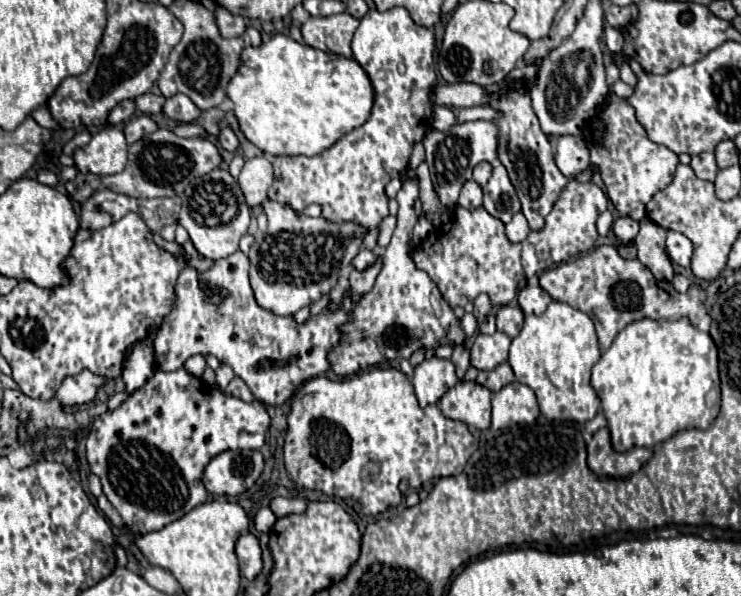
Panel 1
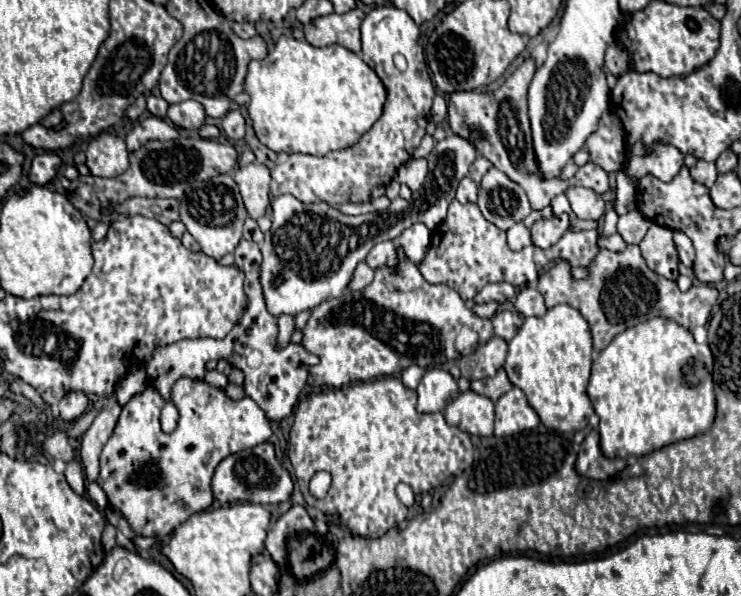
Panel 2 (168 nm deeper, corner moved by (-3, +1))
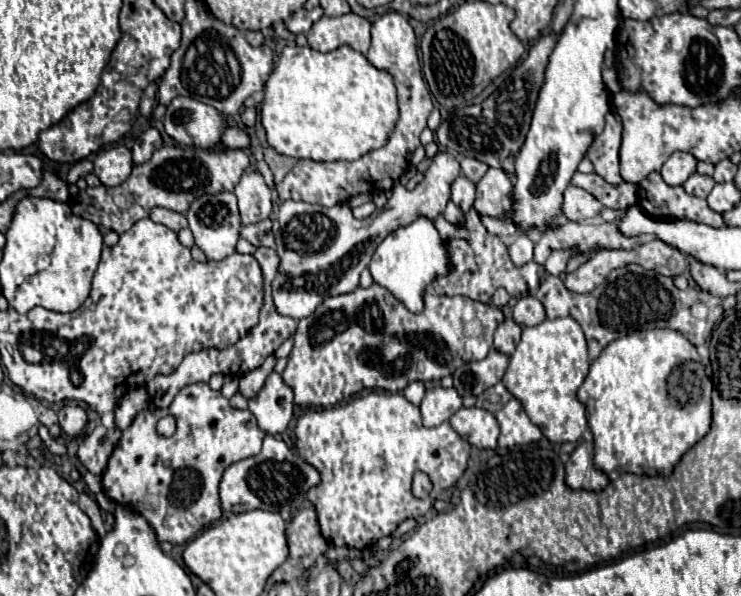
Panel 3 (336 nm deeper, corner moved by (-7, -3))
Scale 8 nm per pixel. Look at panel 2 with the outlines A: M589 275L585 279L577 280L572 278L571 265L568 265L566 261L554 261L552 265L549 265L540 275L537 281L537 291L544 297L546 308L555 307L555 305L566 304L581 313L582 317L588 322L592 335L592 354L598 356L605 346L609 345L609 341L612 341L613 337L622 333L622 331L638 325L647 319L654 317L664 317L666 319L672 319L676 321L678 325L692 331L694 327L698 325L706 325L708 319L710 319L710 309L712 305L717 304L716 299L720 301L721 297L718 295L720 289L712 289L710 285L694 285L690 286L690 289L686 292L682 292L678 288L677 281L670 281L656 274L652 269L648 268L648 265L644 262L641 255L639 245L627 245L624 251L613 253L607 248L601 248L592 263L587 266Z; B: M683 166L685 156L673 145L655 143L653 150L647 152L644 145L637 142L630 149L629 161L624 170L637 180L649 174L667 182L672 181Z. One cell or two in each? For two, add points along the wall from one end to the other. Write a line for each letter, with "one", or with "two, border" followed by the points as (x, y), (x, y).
A: one
B: one

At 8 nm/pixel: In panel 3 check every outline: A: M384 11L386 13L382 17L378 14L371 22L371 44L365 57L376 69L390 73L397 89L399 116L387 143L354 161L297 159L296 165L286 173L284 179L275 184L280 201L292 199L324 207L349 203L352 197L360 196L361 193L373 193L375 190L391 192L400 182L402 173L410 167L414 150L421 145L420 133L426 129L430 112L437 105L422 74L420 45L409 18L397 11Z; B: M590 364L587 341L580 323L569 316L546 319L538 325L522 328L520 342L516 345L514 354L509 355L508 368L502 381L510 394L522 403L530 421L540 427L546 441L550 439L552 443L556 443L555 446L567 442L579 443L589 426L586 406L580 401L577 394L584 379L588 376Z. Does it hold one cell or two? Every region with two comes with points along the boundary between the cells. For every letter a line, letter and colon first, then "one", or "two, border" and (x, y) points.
A: one
B: one

